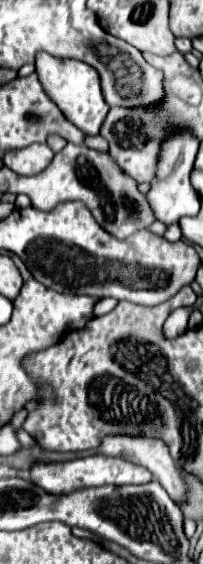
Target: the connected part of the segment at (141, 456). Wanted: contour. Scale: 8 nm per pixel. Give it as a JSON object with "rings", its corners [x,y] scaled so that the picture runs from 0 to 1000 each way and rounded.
{"rings":[[[522,771],[483,803],[542,810],[601,810],[650,821],[719,828],[759,849],[828,871],[828,878],[887,895],[916,878],[916,860],[897,853],[887,832],[828,803],[798,778],[768,775],[640,775],[640,771]]]}

